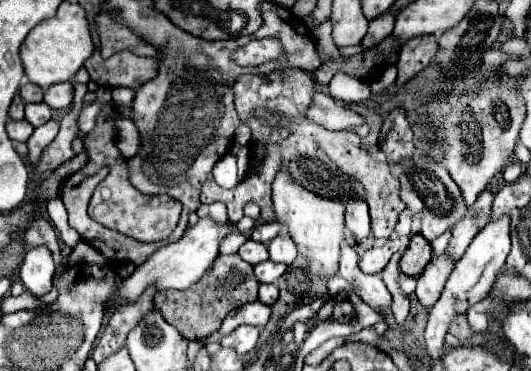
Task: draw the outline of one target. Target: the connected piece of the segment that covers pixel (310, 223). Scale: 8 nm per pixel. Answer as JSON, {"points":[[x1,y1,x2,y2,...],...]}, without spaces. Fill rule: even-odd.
{"points":[[282,166,272,182,272,200,274,200,274,212,280,222,288,224,290,236,296,244,306,246,308,256,322,264,322,278,332,276,338,270,338,258,340,258,340,242,344,240,342,228,344,228,344,204,338,198,324,198,302,184,294,182,290,178,290,172,286,166]]}

